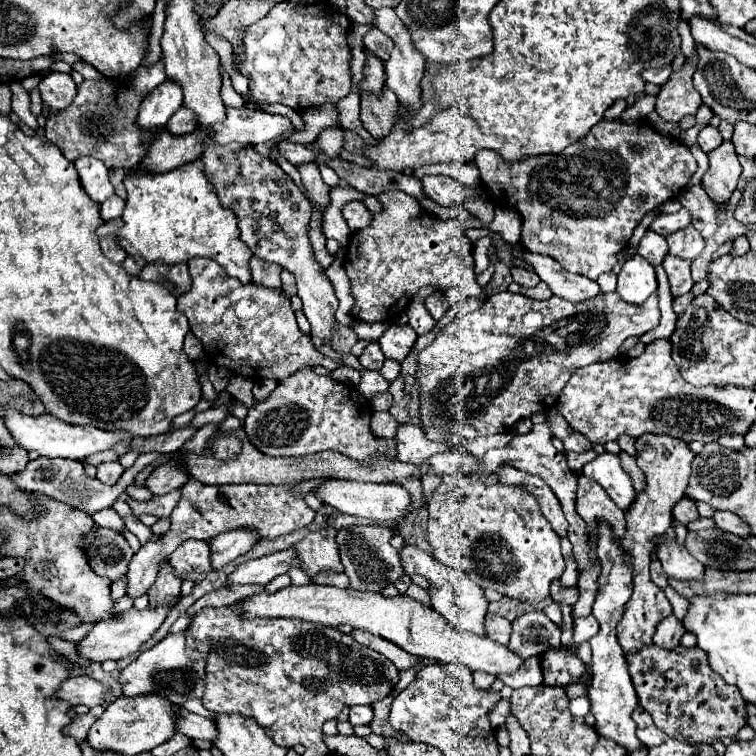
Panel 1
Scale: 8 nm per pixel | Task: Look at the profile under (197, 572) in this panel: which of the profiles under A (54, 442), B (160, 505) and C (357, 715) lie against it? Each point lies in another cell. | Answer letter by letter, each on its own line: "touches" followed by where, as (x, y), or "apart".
A: apart
B: apart
C: apart

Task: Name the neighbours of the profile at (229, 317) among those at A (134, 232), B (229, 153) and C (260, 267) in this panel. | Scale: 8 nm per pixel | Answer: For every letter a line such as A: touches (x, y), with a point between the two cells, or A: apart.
A: touches (221, 268)
B: touches (311, 342)
C: touches (265, 288)

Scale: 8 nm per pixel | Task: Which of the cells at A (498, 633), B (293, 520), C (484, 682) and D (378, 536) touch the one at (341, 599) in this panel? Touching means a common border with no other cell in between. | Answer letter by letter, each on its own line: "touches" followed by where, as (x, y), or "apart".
A: touches (496, 641)
B: apart
C: touches (487, 672)
D: touches (364, 590)

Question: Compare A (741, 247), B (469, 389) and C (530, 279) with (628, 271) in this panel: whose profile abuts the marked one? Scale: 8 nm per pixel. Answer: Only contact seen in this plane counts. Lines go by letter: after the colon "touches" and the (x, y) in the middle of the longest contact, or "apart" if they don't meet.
A: apart
B: touches (633, 303)
C: apart

